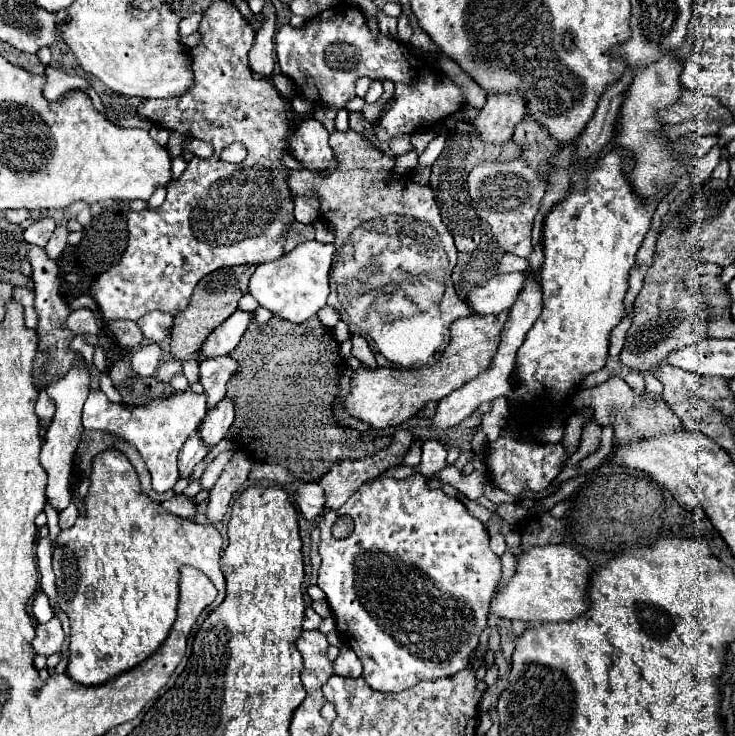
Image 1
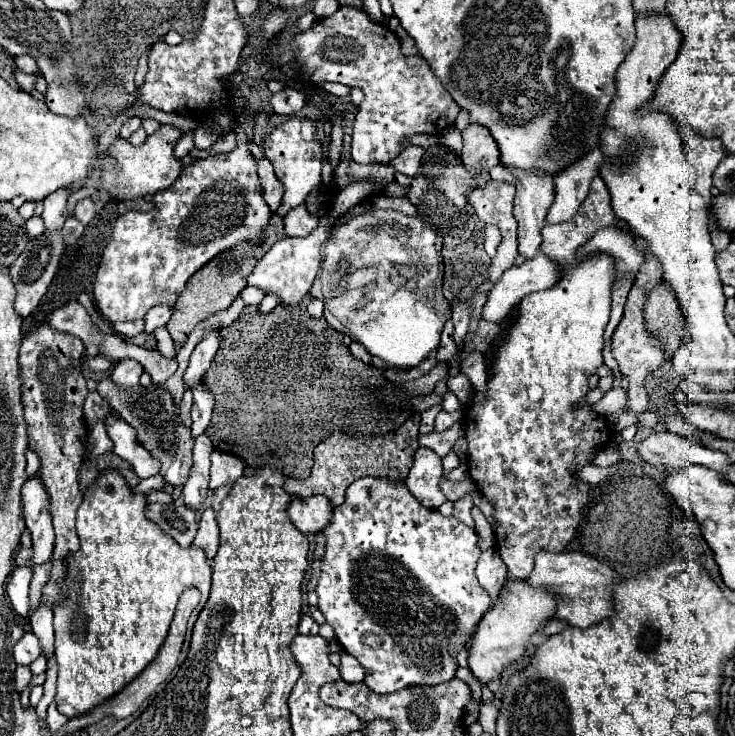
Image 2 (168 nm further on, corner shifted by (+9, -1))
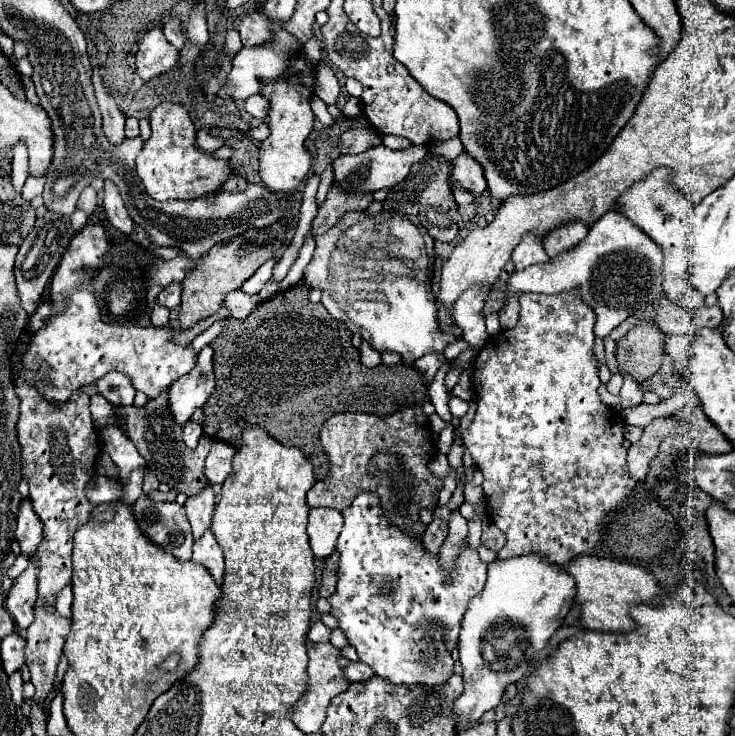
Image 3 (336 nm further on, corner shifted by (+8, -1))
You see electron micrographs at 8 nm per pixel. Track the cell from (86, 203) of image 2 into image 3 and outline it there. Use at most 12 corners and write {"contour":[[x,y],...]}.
{"contour":[[91,186],[81,192],[77,208],[93,214],[97,194]]}

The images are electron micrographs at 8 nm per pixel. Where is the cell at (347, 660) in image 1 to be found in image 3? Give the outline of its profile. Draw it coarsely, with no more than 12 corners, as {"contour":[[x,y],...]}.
{"contour":[[349,662],[343,672],[349,682],[373,676],[363,662]]}

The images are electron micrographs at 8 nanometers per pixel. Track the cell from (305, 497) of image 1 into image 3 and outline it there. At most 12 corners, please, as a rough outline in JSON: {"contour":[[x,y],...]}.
{"contour":[[311,508],[307,534],[317,558],[335,550],[343,516]]}

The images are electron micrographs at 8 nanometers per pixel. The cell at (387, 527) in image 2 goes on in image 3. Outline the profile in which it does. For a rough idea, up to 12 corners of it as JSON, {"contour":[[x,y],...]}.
{"contour":[[375,492],[343,512],[331,614],[391,684],[445,684],[487,580]]}

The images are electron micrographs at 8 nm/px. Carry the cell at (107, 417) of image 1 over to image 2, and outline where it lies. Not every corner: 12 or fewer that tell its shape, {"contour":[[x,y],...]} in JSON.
{"contour":[[106,418],[114,454],[132,464],[138,478],[160,472],[160,462],[136,440],[130,424]]}

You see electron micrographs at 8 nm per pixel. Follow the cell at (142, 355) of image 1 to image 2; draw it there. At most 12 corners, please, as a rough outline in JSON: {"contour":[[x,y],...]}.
{"contour":[[122,360],[110,378],[120,388],[134,388],[144,368]]}

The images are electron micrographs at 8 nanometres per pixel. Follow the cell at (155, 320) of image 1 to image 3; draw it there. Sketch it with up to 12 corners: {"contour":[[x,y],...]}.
{"contour":[[167,286],[157,302],[169,310],[181,302],[181,286]]}

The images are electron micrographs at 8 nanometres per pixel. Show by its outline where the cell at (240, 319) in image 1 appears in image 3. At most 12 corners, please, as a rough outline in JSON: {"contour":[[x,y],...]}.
{"contour":[[211,346],[169,388],[181,426],[203,408],[215,388]]}

